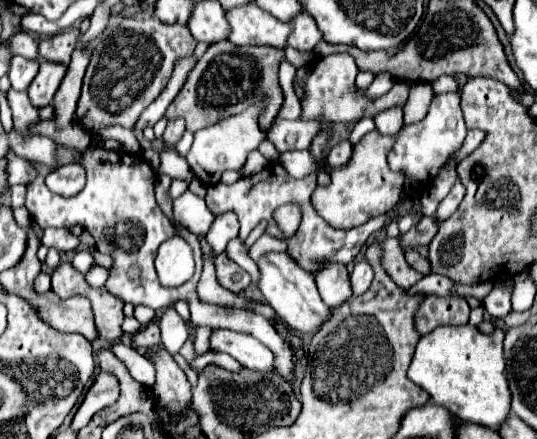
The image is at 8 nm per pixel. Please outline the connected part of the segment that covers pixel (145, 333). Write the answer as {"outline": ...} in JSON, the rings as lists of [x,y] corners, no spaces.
{"outline":[[[157,322],[147,324],[145,328],[141,328],[137,334],[133,334],[133,348],[151,348],[155,344],[159,344],[159,326]]]}

